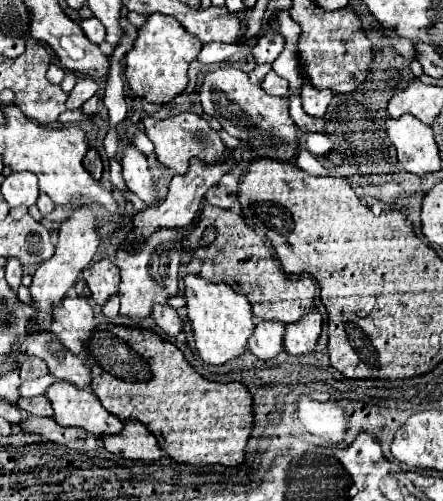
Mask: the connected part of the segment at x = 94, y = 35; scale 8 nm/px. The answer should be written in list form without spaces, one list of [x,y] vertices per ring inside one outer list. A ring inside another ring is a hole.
[[[88,18],[88,20],[82,20],[80,26],[82,26],[84,34],[88,36],[88,40],[92,40],[94,44],[102,44],[102,42],[104,42],[106,32],[104,32],[104,26],[102,26],[100,20],[96,20],[96,18]]]

